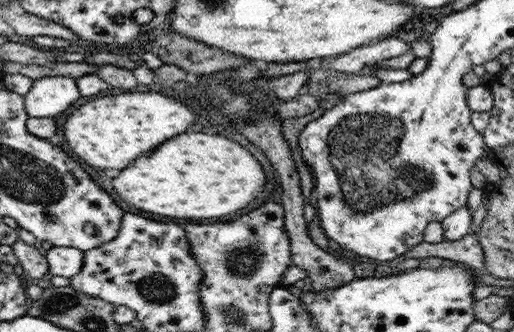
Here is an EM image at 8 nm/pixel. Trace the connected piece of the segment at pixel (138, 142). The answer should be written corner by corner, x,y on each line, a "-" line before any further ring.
150,89
145,92
124,91
117,95
97,96
92,101
85,102
72,110
65,118
61,132
65,137
65,143
69,146
71,154
77,156
79,160
95,168
115,168
121,170
125,168
135,156
141,156
143,152
159,146
161,142
173,138
175,134
185,132
185,128
193,122
193,112
189,106
183,106
179,100
167,97
159,93
158,89

